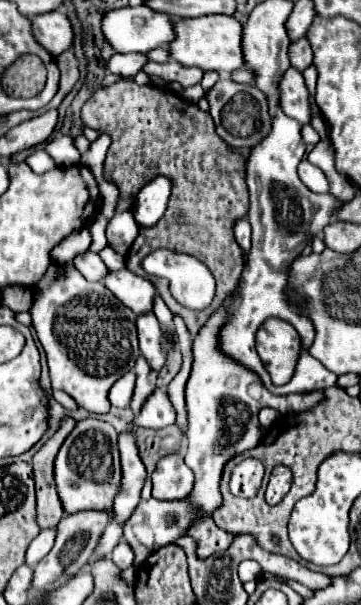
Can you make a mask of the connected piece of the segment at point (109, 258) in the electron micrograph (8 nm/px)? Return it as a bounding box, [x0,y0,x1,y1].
[99,248,125,270]

